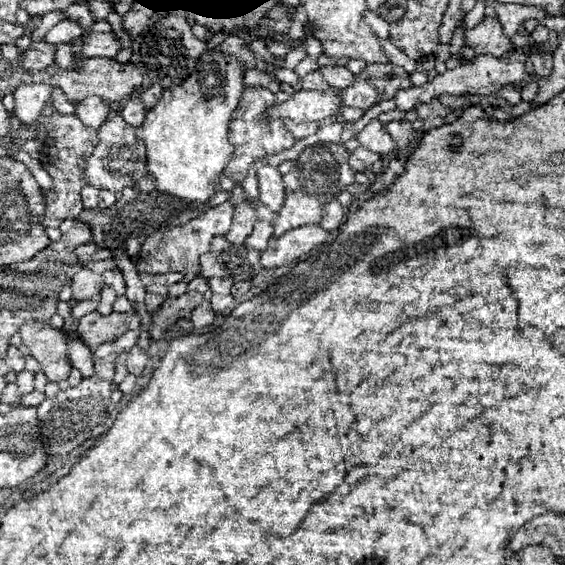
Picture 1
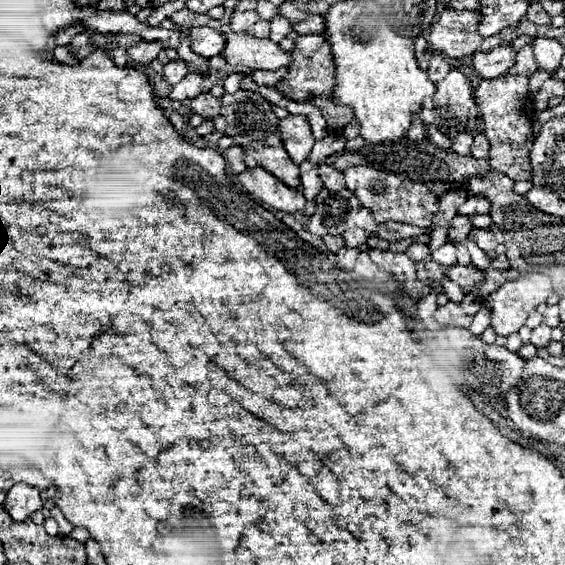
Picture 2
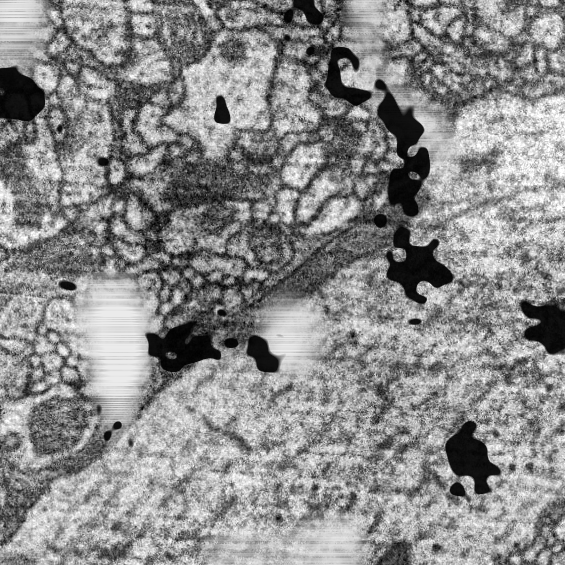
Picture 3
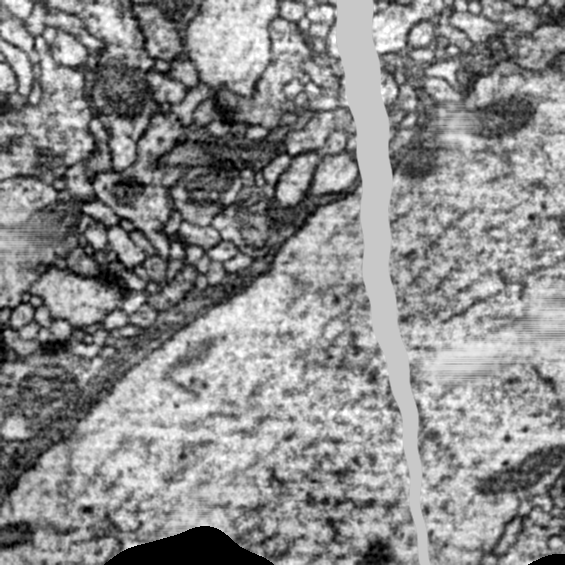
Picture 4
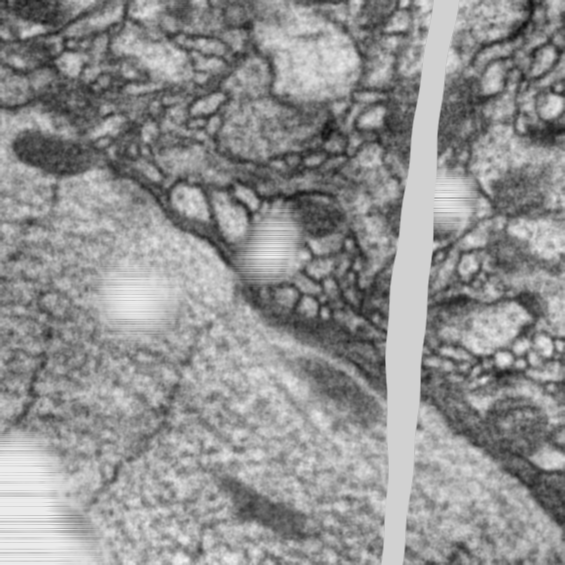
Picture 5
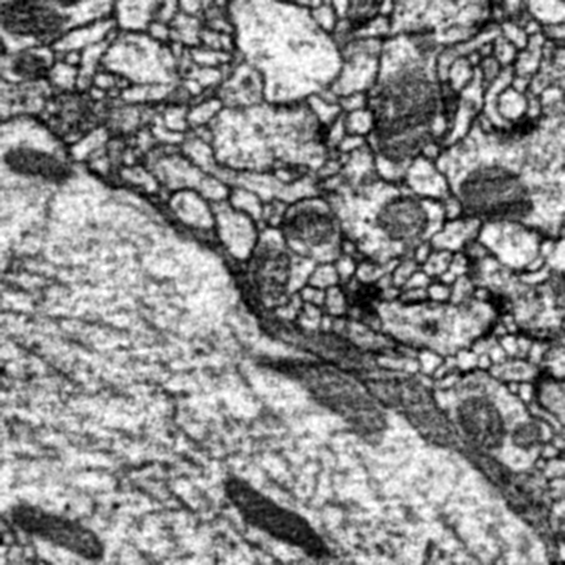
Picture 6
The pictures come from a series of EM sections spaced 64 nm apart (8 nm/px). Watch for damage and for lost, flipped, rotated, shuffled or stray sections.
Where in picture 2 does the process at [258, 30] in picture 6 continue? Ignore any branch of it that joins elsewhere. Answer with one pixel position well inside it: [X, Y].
[377, 75]

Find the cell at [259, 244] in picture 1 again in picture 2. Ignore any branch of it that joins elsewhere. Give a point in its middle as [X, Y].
[311, 185]

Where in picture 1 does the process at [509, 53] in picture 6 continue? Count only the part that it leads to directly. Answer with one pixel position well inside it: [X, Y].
[29, 100]

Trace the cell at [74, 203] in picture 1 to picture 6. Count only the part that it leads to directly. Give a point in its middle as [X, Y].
[532, 176]

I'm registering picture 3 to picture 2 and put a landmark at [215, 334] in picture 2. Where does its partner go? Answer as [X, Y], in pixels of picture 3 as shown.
[381, 363]

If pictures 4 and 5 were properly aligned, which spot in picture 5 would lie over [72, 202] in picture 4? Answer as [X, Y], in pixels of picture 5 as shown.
[490, 233]

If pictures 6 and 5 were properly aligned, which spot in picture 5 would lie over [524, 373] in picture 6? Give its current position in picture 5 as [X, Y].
[561, 374]

